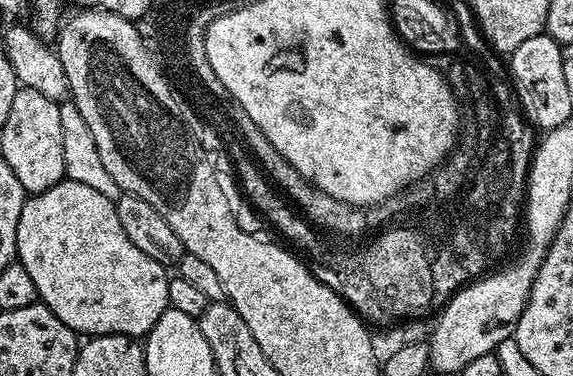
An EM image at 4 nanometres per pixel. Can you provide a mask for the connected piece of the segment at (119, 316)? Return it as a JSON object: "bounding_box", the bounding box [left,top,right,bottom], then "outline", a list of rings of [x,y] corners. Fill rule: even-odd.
{"bounding_box":[16,180,171,336],"outline":[[[62,180],[41,194],[26,197],[17,225],[16,257],[35,280],[38,299],[81,336],[145,336],[171,306],[166,267],[131,244],[131,236],[119,224],[117,203],[103,196],[103,192],[95,192],[95,188],[87,188],[87,184]]]}

